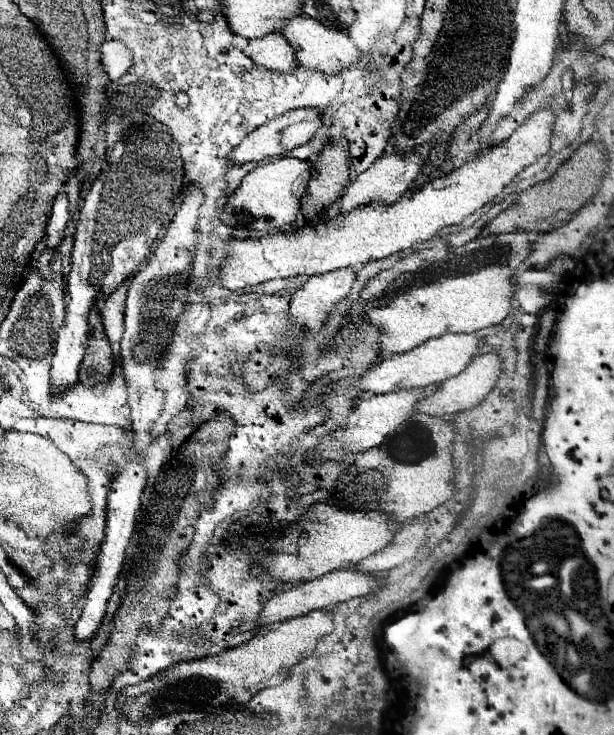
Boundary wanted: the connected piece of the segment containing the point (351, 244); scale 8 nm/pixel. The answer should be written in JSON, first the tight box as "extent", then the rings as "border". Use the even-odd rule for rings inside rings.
{"extent":[220,110,554,290],"border":[[[538,110],[530,114],[504,144],[496,144],[488,150],[488,154],[482,154],[456,170],[450,170],[444,180],[428,184],[428,188],[424,188],[424,192],[416,192],[416,196],[412,196],[412,192],[408,190],[404,194],[404,200],[400,200],[396,208],[364,208],[364,212],[352,212],[352,216],[328,216],[328,220],[324,220],[320,228],[308,228],[308,224],[304,224],[300,226],[300,230],[292,232],[232,240],[232,254],[220,272],[222,286],[240,290],[272,278],[332,272],[338,268],[386,258],[396,252],[408,250],[414,244],[426,242],[440,234],[440,230],[460,224],[464,218],[492,202],[516,178],[516,174],[534,164],[540,156],[548,154],[552,124],[554,114],[550,110]]]}

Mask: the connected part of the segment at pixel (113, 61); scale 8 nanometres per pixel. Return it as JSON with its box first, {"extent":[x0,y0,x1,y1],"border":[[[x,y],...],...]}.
{"extent":[102,40,132,80],"border":[[[108,40],[102,44],[102,64],[110,80],[118,80],[132,66],[132,52],[118,40]]]}

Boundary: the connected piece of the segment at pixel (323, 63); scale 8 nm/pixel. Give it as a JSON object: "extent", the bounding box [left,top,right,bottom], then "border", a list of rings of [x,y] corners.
{"extent":[282,14,362,76],"border":[[[306,14],[300,16],[300,20],[292,20],[292,24],[288,24],[288,28],[284,28],[282,36],[296,48],[296,56],[298,56],[298,62],[302,66],[306,66],[312,72],[320,72],[324,76],[340,74],[342,70],[346,70],[348,66],[358,62],[360,56],[362,56],[360,50],[352,44],[352,40],[346,34],[332,32],[330,28],[324,28],[324,26],[316,24]]]}

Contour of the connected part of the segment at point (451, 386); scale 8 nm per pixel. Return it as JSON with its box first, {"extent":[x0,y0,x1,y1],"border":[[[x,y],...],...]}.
{"extent":[420,352,504,416],"border":[[[494,352],[476,356],[476,360],[472,360],[472,364],[460,376],[454,376],[452,380],[446,380],[444,384],[440,384],[436,388],[436,396],[432,396],[432,400],[428,400],[428,404],[424,404],[424,408],[420,408],[420,412],[430,414],[430,416],[452,416],[452,414],[478,406],[490,394],[490,390],[496,386],[502,370],[504,370],[502,356],[498,356]]]}

